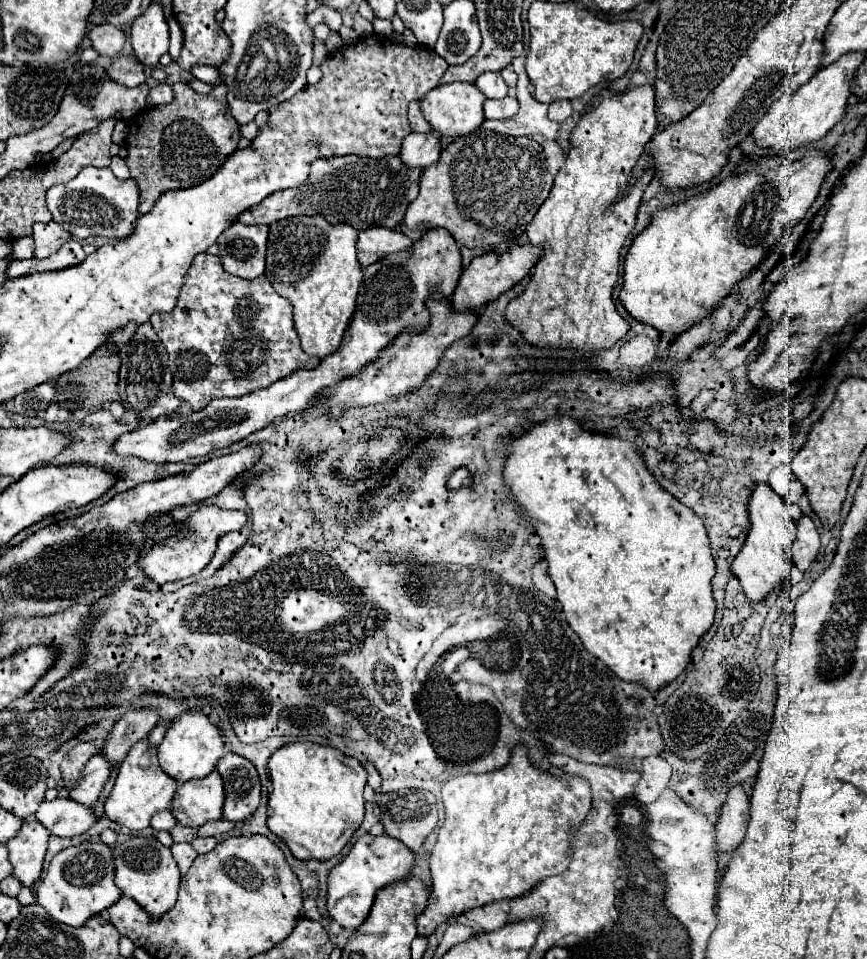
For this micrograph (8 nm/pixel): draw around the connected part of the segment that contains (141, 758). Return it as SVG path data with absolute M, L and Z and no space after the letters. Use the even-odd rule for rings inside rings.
M147 739L139 741L131 749L131 753L125 757L125 761L119 765L119 769L117 769L113 791L111 791L111 795L105 801L105 817L111 819L113 823L125 825L127 829L141 831L141 829L149 827L149 821L151 821L151 817L155 813L169 809L177 787L179 787L179 783L173 781L159 767L157 747L149 745Z

